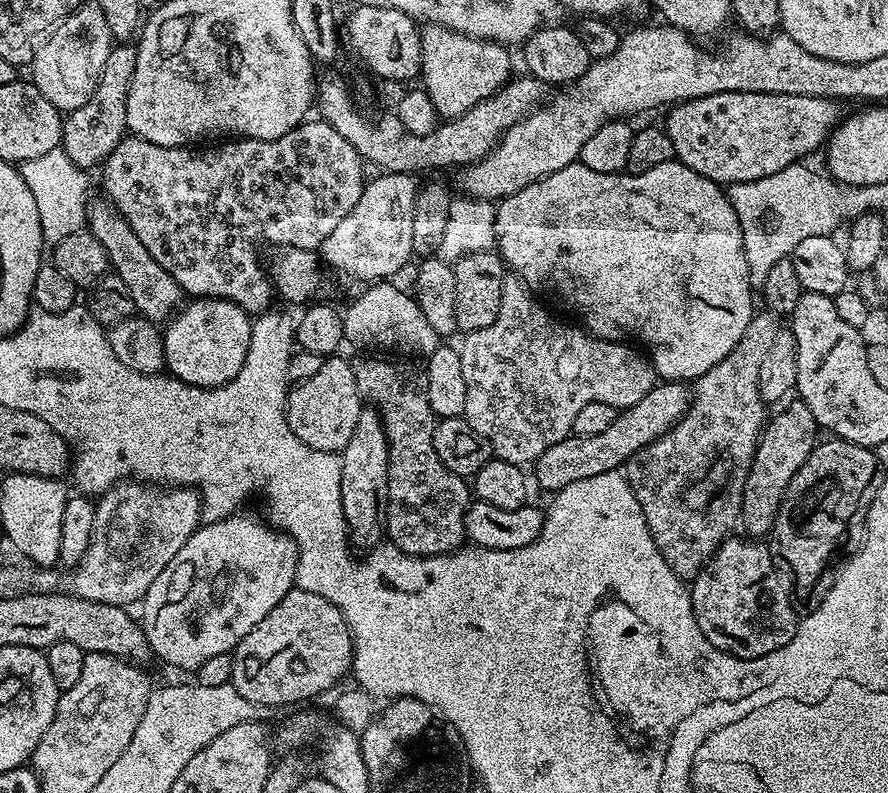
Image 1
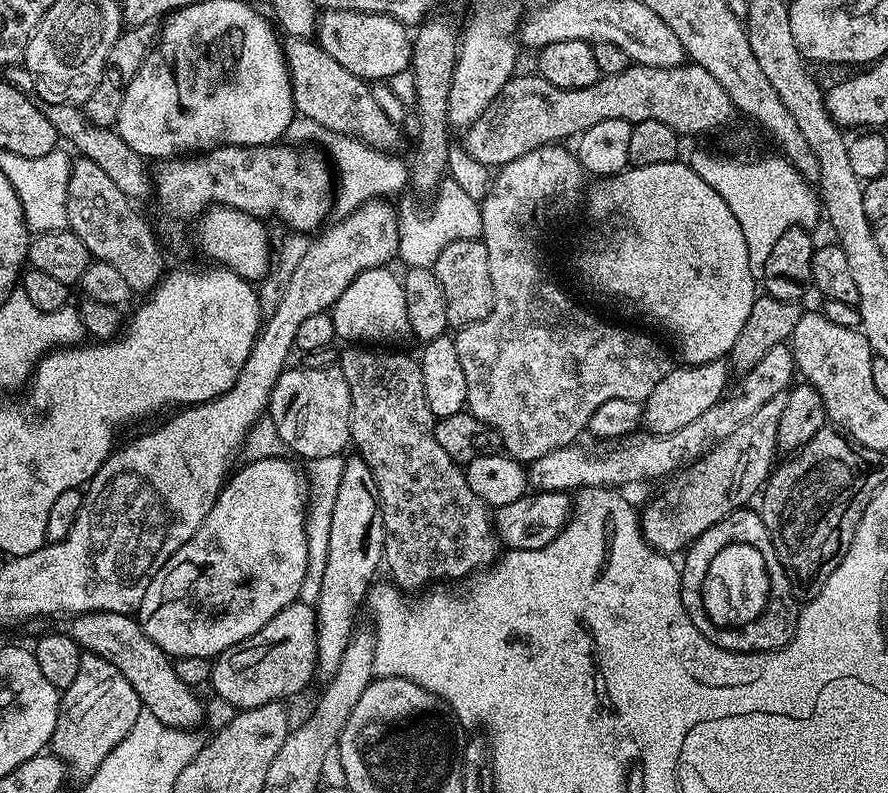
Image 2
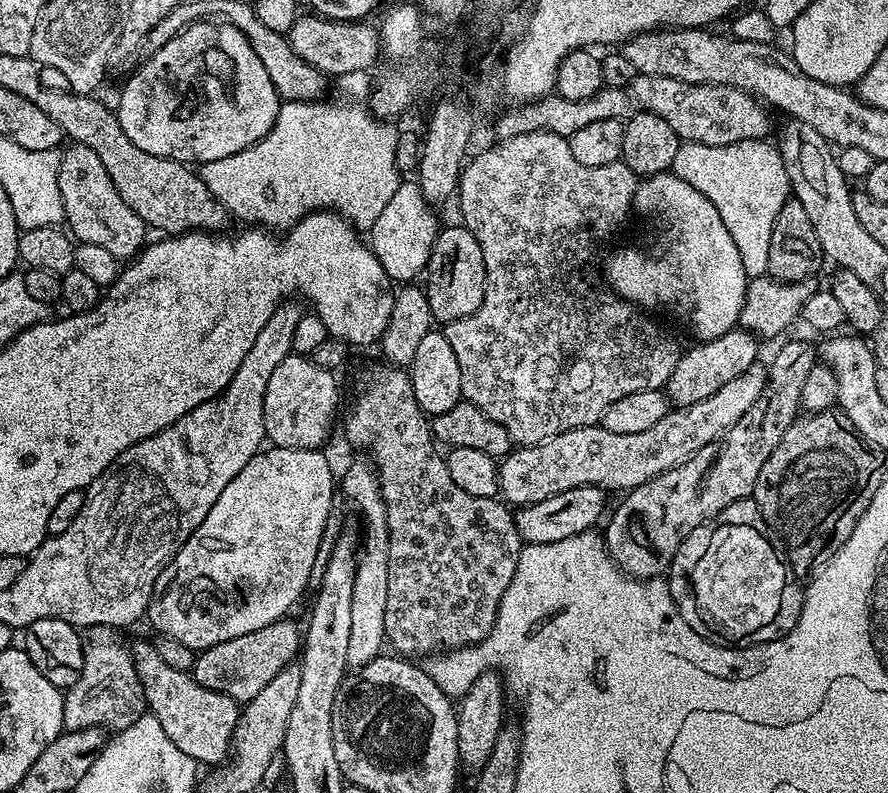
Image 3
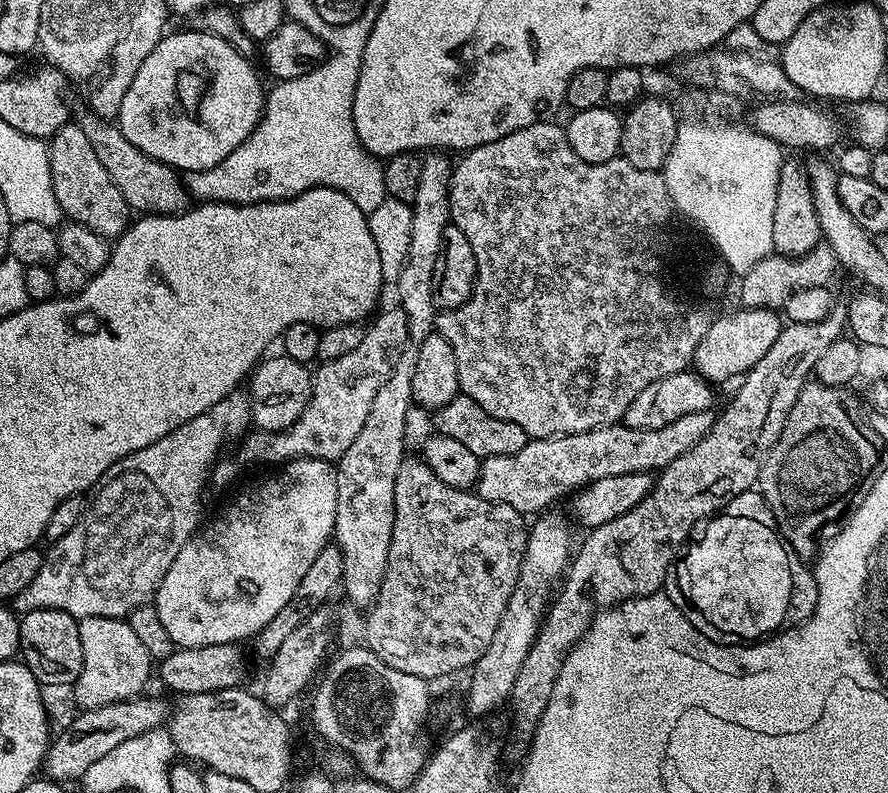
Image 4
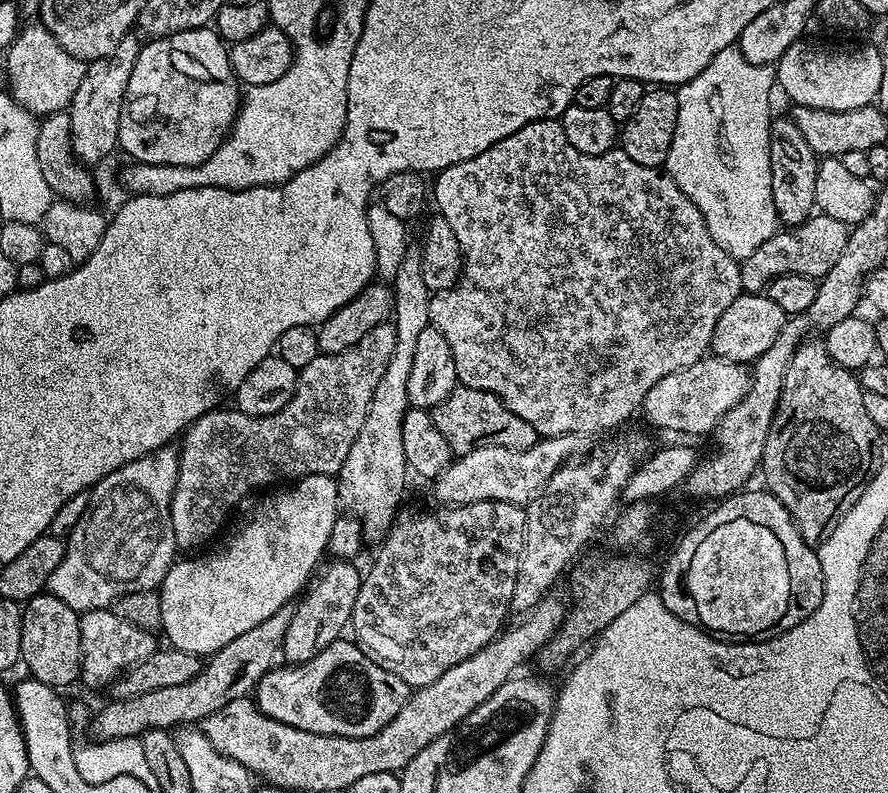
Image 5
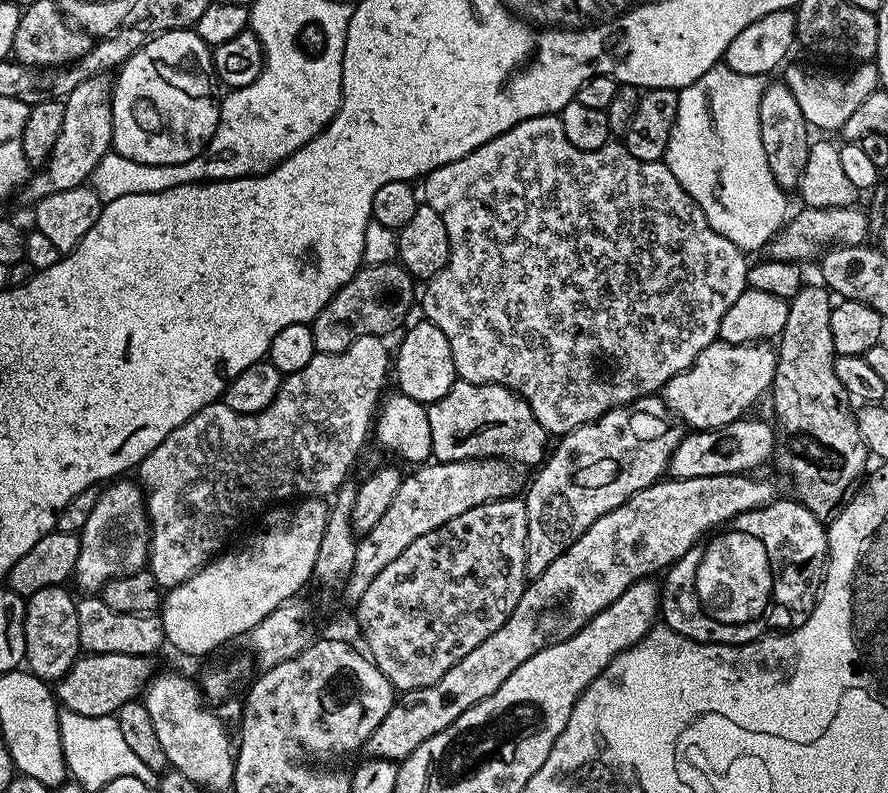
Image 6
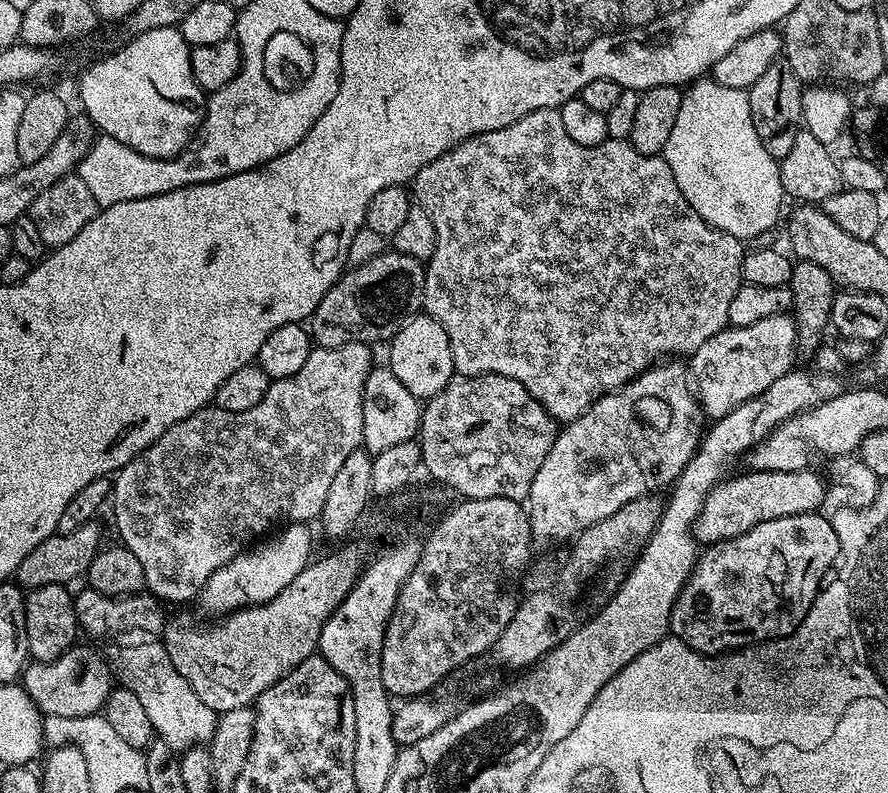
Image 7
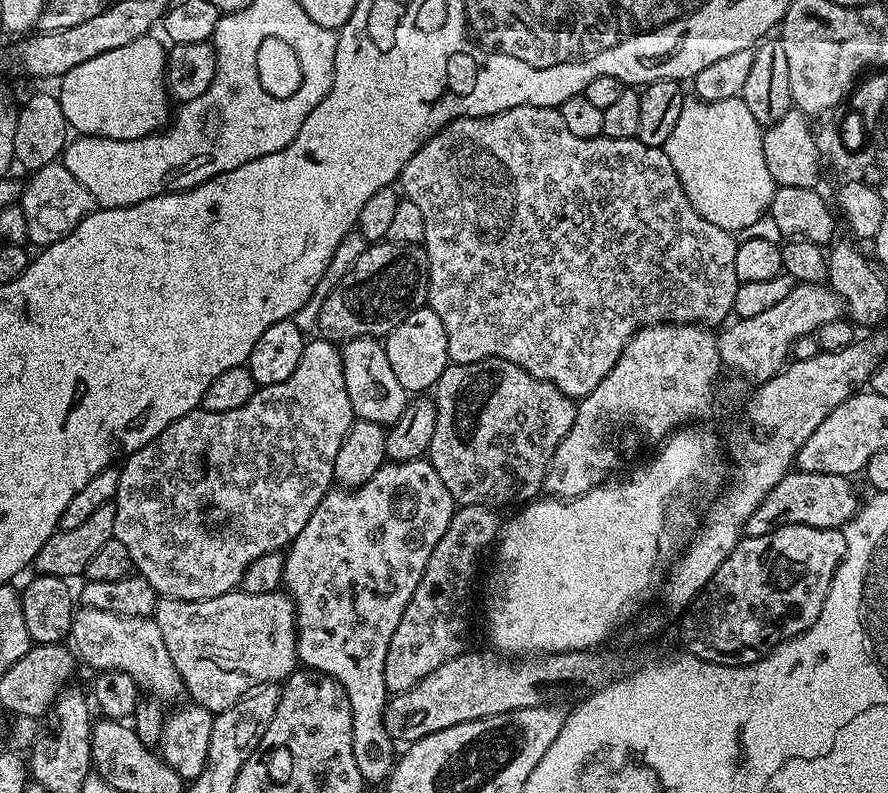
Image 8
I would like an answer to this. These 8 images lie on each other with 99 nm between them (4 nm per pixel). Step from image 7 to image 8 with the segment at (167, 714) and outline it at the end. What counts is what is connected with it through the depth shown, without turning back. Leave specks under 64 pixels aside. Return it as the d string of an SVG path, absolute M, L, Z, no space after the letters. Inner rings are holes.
M77 607L72 614L72 631L70 633L71 647L75 655L81 661L84 660L96 672L109 672L110 670L122 670L134 678L134 682L149 697L157 701L176 700L185 695L184 683L174 670L174 662L170 662L170 653L166 650L166 642L162 642L162 633L158 631L158 622L152 616L131 616L130 614L114 614L106 610L94 610L93 608Z

